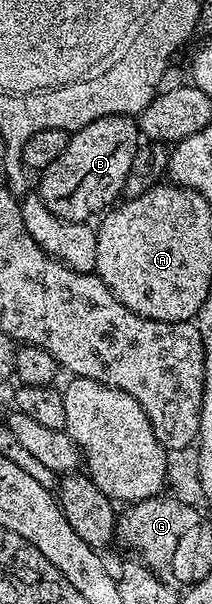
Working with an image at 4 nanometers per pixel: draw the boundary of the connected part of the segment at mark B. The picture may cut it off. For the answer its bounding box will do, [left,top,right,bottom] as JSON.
[38,114,140,223]

